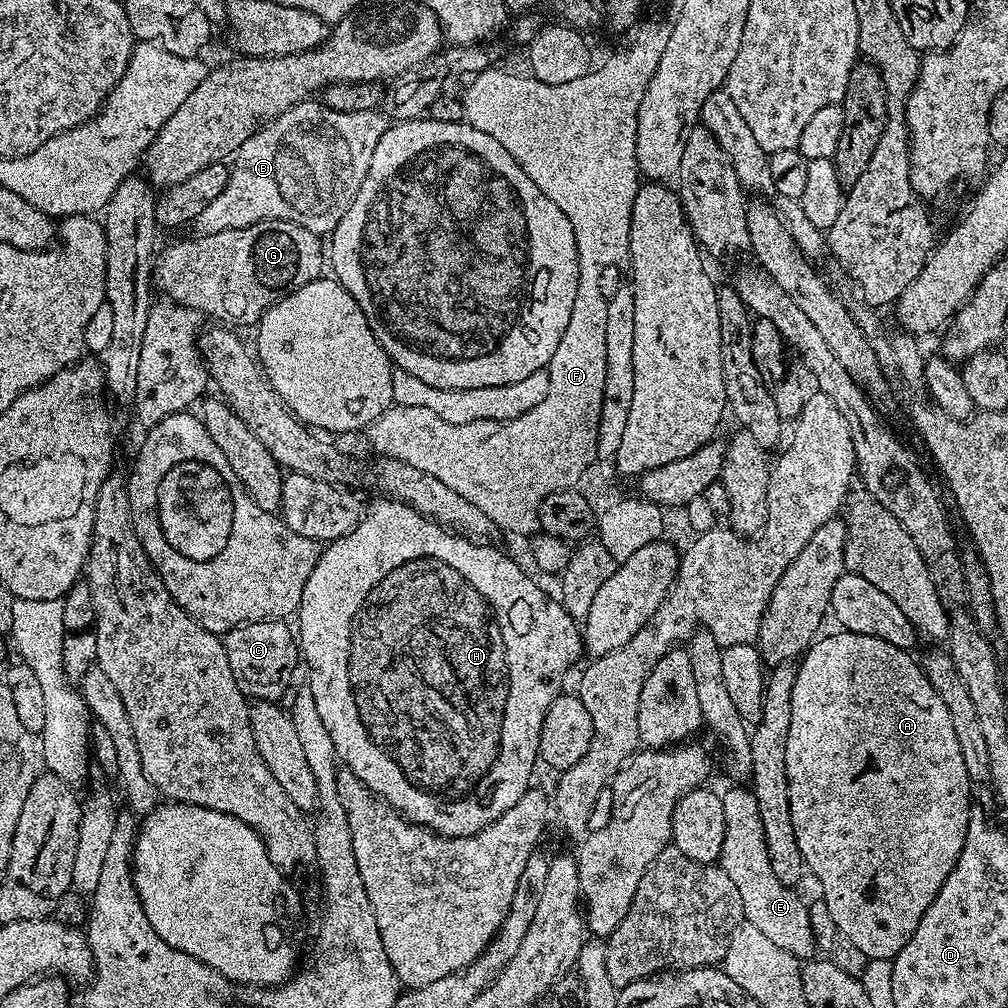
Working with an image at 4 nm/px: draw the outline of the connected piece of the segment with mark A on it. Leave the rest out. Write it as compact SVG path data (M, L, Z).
M840 630L838 634L832 634L826 638L821 637L812 643L804 652L801 660L799 661L800 668L794 678L792 688L790 690L790 724L788 726L788 734L784 744L782 744L782 750L786 754L785 761L787 765L787 786L788 786L788 798L789 808L792 816L792 824L794 826L795 834L797 836L798 846L801 848L801 856L804 860L805 867L816 876L820 888L822 890L821 897L828 906L828 910L832 917L834 917L834 923L838 928L846 933L846 936L850 937L851 941L855 943L858 952L866 959L874 958L876 962L886 962L895 959L896 956L901 954L911 943L912 937L916 935L916 931L920 926L925 914L928 912L928 908L937 899L940 893L943 891L944 885L952 875L953 870L959 864L960 857L963 856L964 845L967 844L967 836L971 827L971 810L972 810L972 785L973 782L970 778L968 761L973 758L973 753L968 750L968 744L964 741L964 732L960 729L960 720L956 717L956 712L952 709L950 701L944 697L944 692L938 685L932 681L930 673L924 669L924 664L920 661L920 656L912 648L907 648L907 643L898 640L887 640L886 638L878 638L877 636L871 636L865 632L850 632L847 630Z

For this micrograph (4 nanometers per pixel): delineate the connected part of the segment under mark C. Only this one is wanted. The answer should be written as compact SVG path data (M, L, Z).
M263 620L262 622L250 622L238 626L234 630L223 633L226 659L230 661L230 674L234 674L234 682L238 682L238 690L249 701L270 700L283 701L284 691L292 680L292 671L296 668L296 660L301 659L302 653L297 637L287 628L284 620Z

